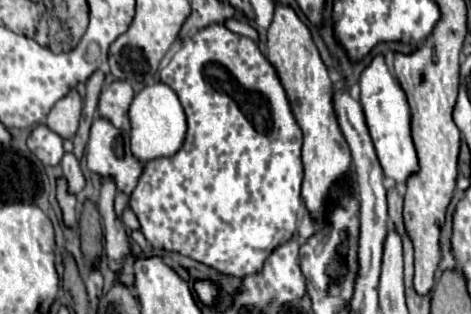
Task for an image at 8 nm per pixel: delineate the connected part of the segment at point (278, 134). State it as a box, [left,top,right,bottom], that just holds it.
[130,24,303,278]

